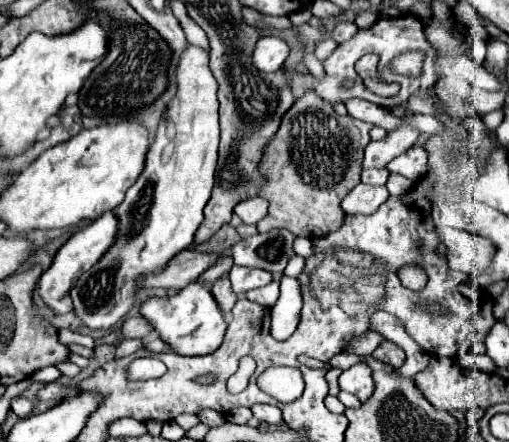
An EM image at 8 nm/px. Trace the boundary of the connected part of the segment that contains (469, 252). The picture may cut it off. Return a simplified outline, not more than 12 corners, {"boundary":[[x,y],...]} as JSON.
{"boundary":[[445,228],[441,240],[451,270],[489,266],[493,244]]}

